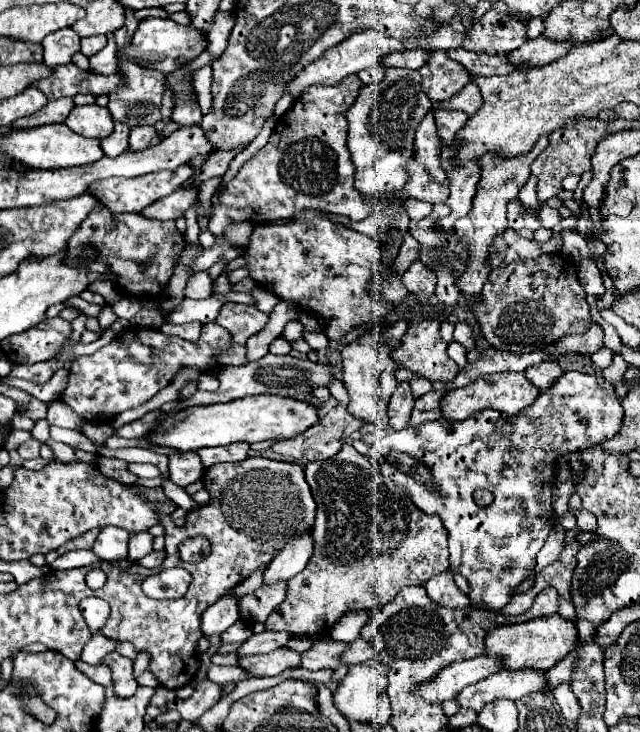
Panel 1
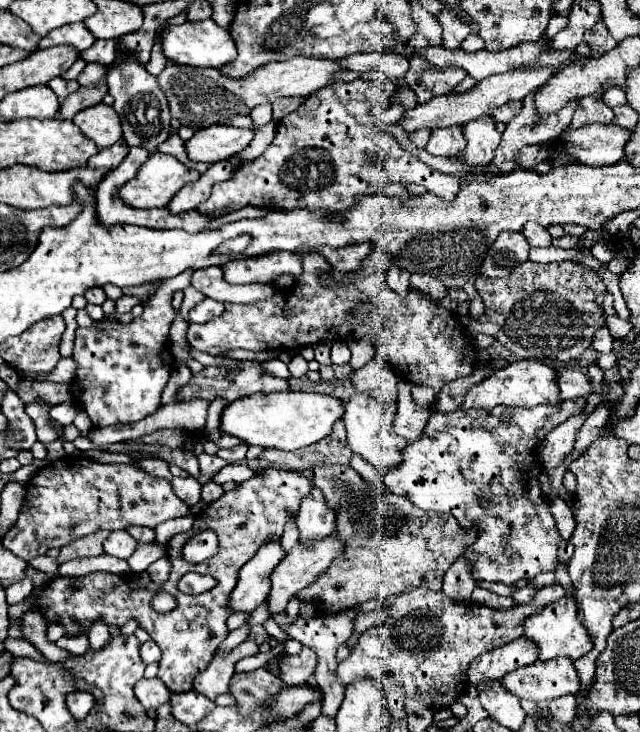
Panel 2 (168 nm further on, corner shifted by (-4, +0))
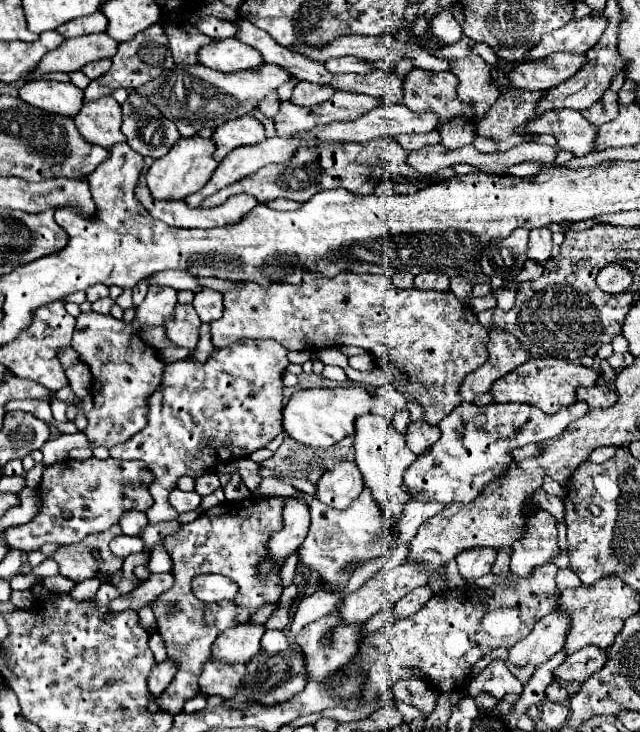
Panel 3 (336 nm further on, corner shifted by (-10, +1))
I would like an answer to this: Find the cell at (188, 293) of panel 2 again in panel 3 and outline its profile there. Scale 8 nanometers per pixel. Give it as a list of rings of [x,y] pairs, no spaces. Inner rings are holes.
[[[178,303],[176,305],[176,317],[174,321],[168,321],[168,325],[164,327],[168,331],[168,337],[178,345],[178,347],[186,347],[186,349],[194,349],[200,337],[200,327],[202,321],[196,315],[192,303]]]

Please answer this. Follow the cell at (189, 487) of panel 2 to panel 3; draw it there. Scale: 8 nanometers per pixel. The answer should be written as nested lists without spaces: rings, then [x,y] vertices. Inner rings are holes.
[[[176,487],[176,489],[172,489],[168,501],[170,501],[170,505],[172,505],[178,513],[184,513],[184,511],[192,511],[192,509],[196,509],[196,507],[200,505],[202,497],[200,497],[196,491],[192,491],[192,493],[184,493],[184,491],[180,491],[180,489]]]

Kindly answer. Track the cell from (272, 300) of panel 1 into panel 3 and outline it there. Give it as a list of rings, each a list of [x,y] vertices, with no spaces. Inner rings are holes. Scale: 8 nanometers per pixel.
[[[160,271],[160,273],[148,275],[146,281],[148,281],[148,287],[154,287],[154,285],[170,285],[176,291],[190,289],[190,291],[198,293],[198,291],[204,289],[198,283],[198,279],[192,273],[188,273],[188,271]]]

